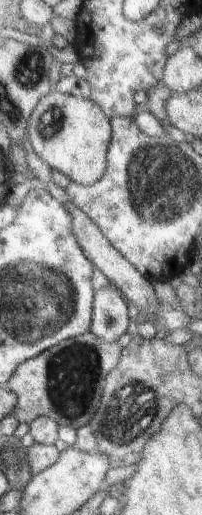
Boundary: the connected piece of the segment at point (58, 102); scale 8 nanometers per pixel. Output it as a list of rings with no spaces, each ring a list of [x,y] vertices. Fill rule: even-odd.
[[[51,90],[50,94],[40,98],[26,127],[28,148],[50,169],[66,174],[71,181],[82,186],[92,186],[104,176],[112,129],[110,119],[92,99]]]

